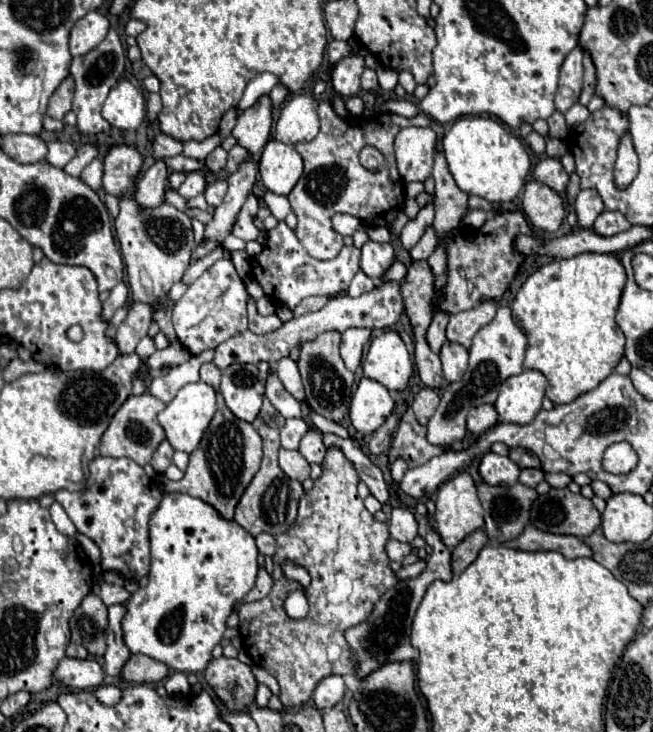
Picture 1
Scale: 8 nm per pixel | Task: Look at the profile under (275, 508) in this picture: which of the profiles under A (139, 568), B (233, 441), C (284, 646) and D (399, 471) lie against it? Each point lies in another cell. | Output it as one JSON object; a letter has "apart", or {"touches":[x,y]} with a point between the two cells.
{"A":"apart","B":{"touches":[257,469]},"C":{"touches":[295,519]},"D":"apart"}

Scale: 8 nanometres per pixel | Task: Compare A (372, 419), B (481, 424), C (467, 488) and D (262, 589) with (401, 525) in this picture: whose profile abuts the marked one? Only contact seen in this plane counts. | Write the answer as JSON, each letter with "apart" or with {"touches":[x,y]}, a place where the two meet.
{"A":"apart","B":"apart","C":"apart","D":"apart"}

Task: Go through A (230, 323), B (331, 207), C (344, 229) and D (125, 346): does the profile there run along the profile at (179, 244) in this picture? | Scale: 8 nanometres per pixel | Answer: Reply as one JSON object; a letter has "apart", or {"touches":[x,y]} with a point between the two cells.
{"A":{"touches":[172,324]},"B":"apart","C":"apart","D":{"touches":[145,303]}}

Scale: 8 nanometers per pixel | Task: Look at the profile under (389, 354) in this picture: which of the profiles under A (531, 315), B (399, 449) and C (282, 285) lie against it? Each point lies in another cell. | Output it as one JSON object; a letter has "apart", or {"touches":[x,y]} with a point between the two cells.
{"A":"apart","B":"apart","C":"apart"}

